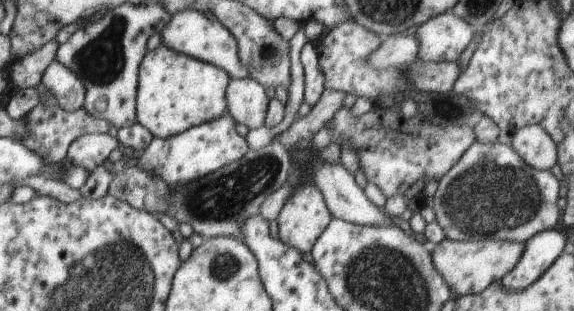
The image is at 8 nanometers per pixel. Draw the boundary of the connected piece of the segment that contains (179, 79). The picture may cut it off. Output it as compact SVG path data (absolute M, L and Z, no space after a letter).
M161 44L158 49L147 50L139 67L136 96L137 122L150 131L154 138L169 138L192 126L220 119L220 116L227 112L226 91L231 79L224 69L174 51L164 44Z

